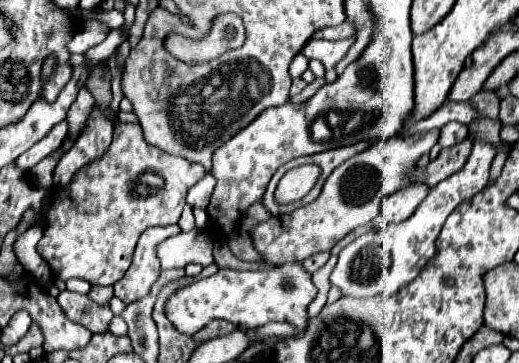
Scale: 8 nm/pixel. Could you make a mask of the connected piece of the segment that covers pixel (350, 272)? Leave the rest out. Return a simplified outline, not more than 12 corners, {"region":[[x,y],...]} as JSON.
{"region":[[493,147],[437,183],[409,219],[345,245],[331,285],[391,297],[435,257],[445,219],[485,189]]}

